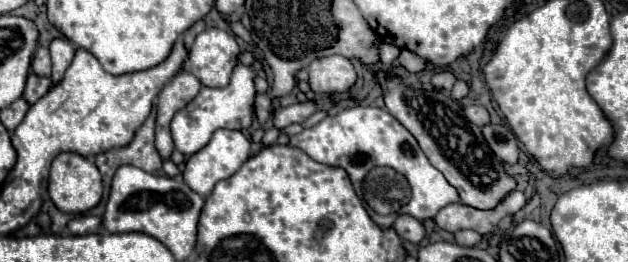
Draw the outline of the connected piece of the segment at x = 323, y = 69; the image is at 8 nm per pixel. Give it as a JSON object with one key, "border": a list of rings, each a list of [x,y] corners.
{"border":[[[342,55],[314,59],[308,65],[308,73],[310,73],[310,79],[308,79],[310,89],[322,95],[344,93],[356,83],[356,71],[350,59]]]}

